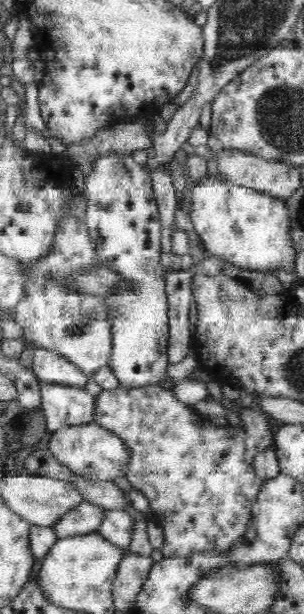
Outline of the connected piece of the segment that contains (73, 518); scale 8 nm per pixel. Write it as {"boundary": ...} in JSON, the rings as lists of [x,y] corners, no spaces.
{"boundary":[[[83,500],[54,525],[55,531],[60,538],[98,531],[99,526],[106,520],[108,511],[102,505]]]}

